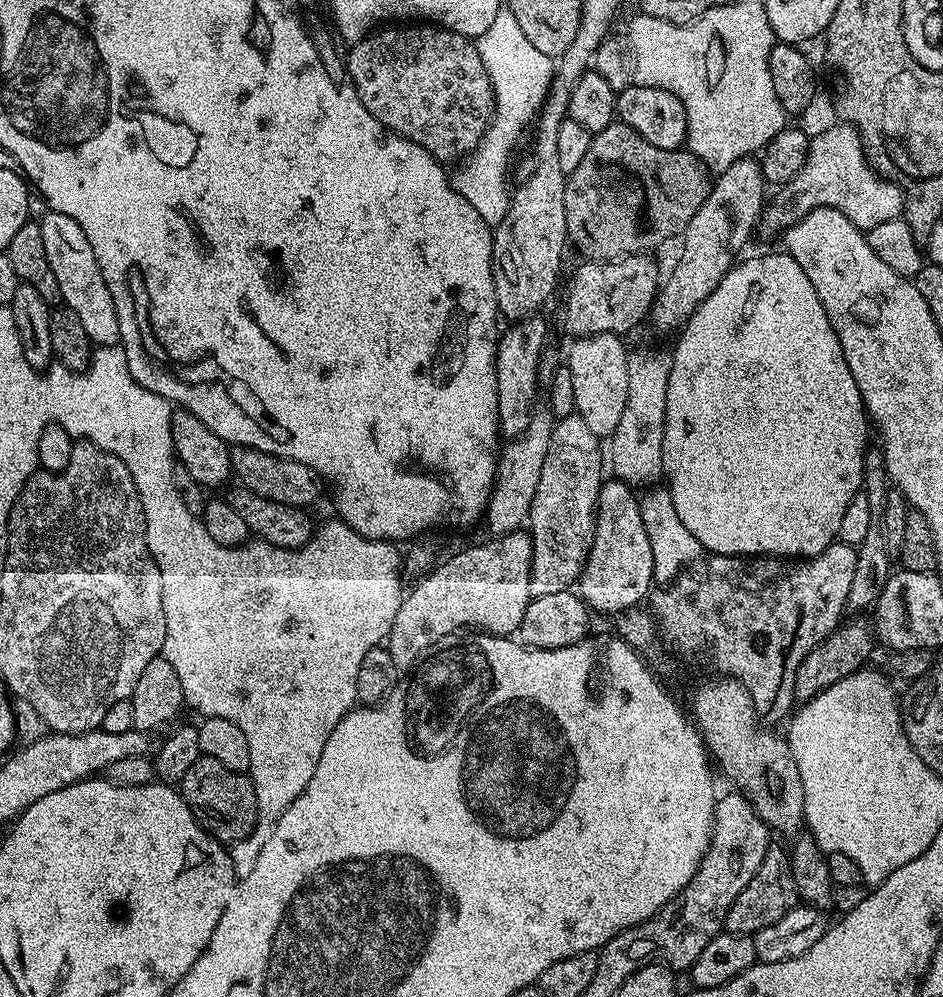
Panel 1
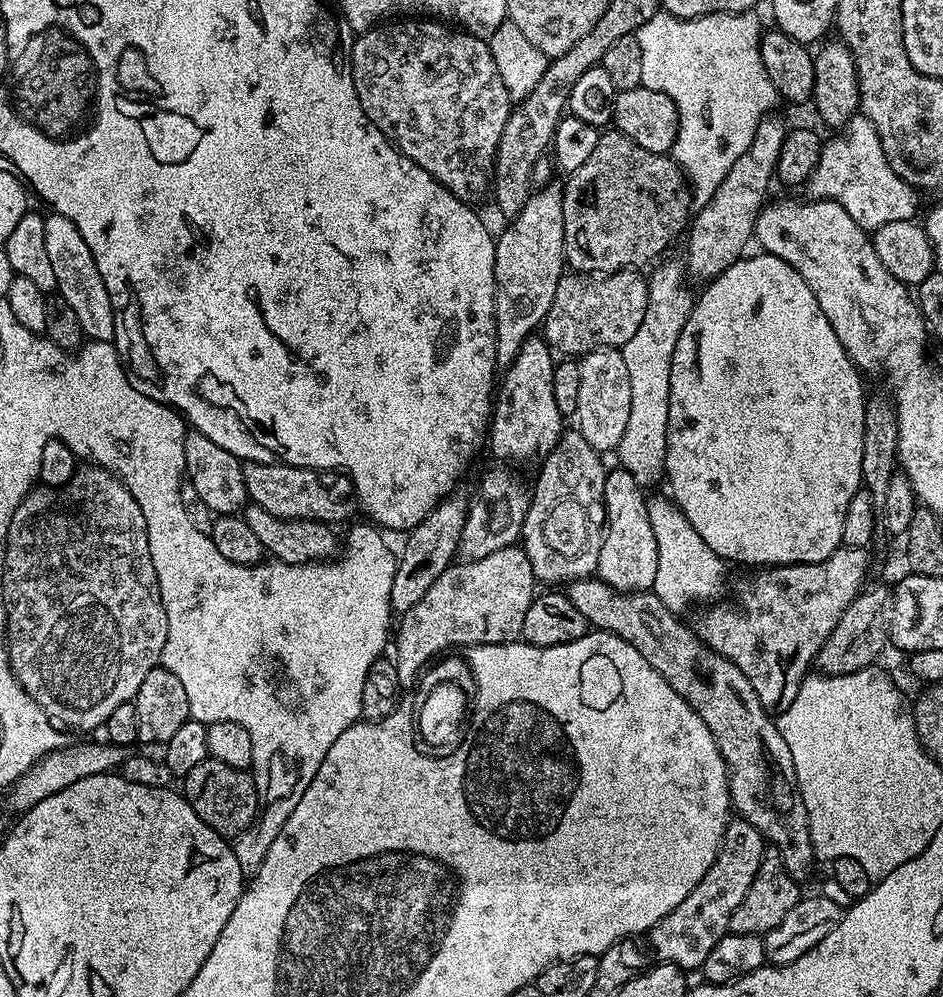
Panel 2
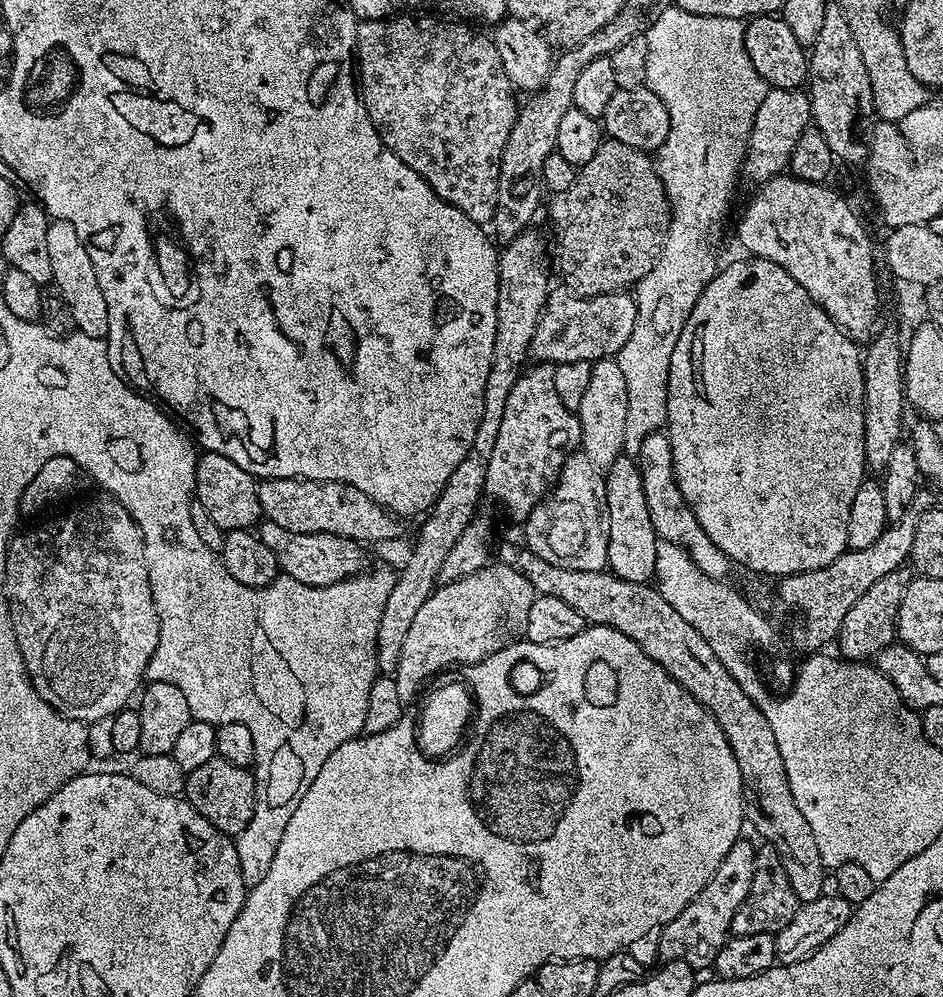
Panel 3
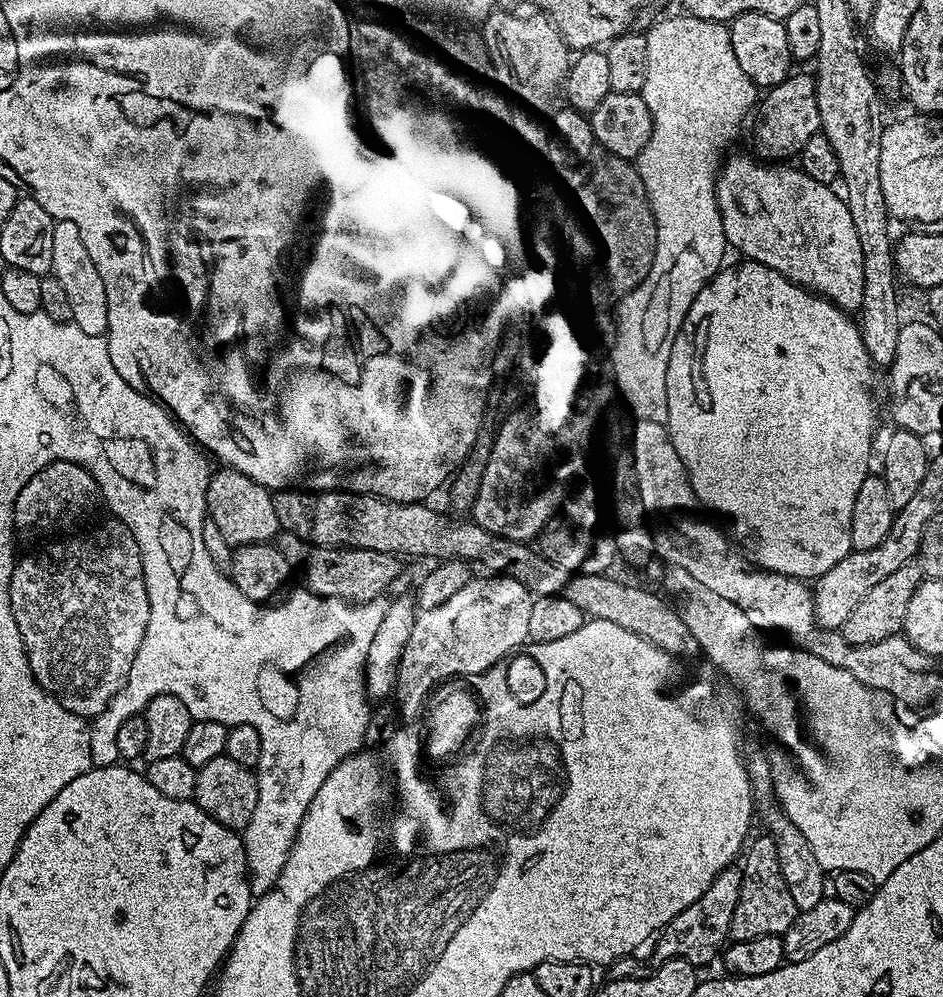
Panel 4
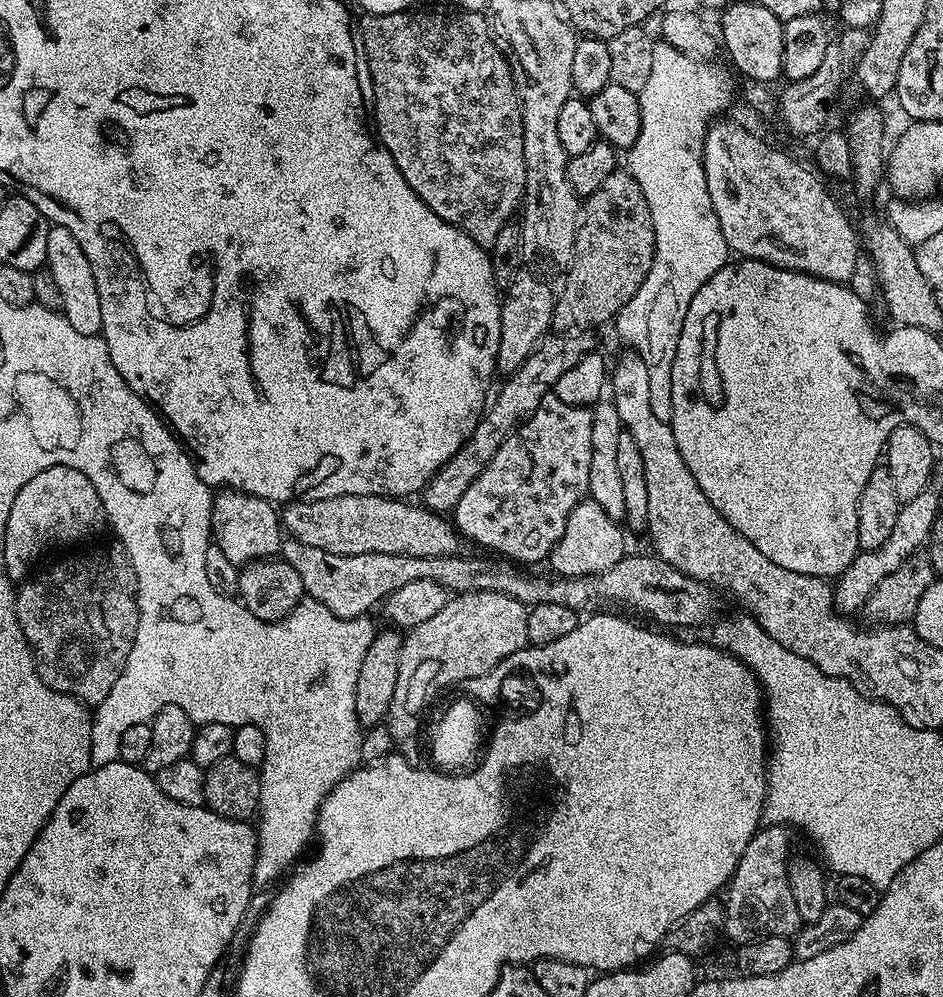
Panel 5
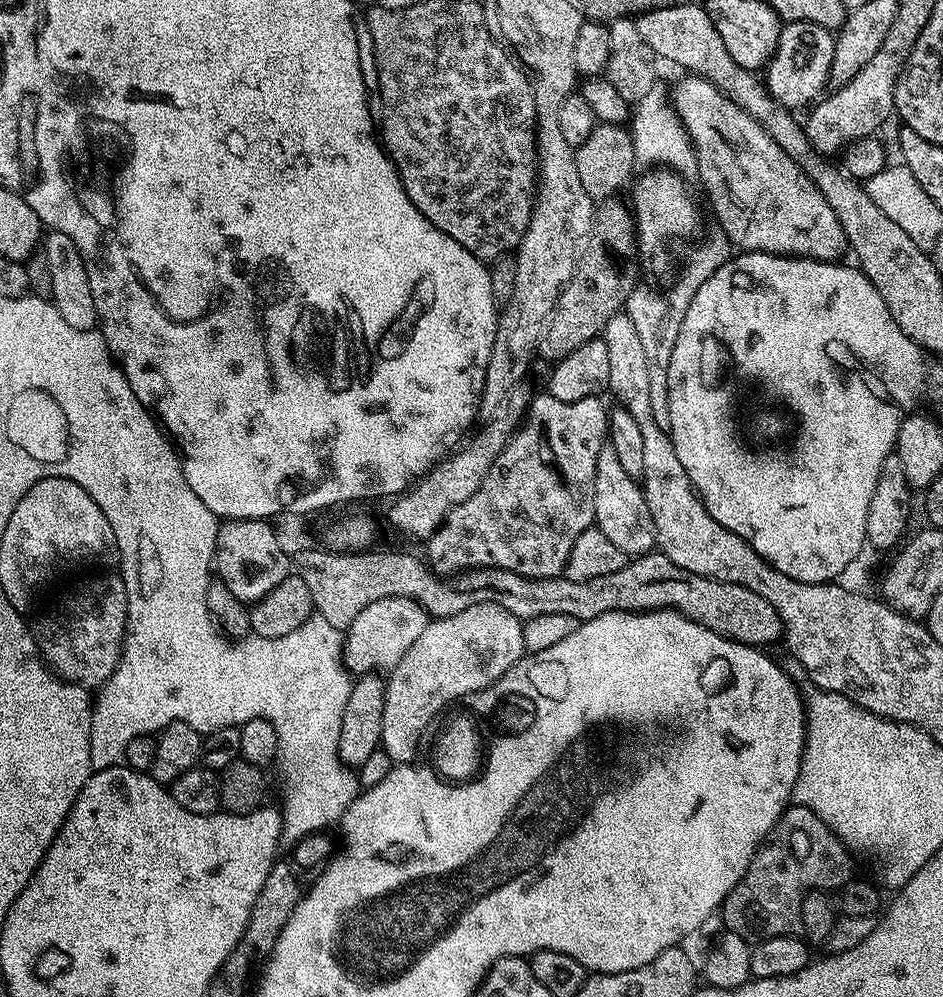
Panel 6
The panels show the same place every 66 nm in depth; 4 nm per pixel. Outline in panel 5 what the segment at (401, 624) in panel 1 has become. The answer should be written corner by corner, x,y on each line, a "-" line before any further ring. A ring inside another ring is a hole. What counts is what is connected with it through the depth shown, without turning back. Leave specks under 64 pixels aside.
469,590
453,595
448,604
442,606
442,610
438,610
438,614
434,614
434,618
426,618
426,622
422,622
418,627
411,629
403,637
397,682
386,721
393,741
397,745
404,744
404,748
408,752
414,751
416,744
412,739
420,732
420,715
423,714
424,707
443,688
448,688
451,684
460,686
463,685
465,680
484,676
490,670
494,670
494,666
498,666
498,662
502,662
510,654
514,654
520,648
525,647
528,644
527,617
528,608
526,605
506,594

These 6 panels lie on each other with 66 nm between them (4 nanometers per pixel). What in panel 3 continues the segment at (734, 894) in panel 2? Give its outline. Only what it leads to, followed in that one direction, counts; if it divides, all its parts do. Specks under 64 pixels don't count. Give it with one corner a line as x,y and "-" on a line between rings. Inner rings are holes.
747,838
736,840
734,846
730,846
730,854
722,858
710,882
702,886
702,890
689,902
686,910
682,910
678,918
659,929
660,952
665,961
681,960
694,970
711,969
715,965
718,950
722,950
722,946
730,938
734,914
738,906
742,906
746,894
750,894
750,882
754,880
756,849
757,845
751,844

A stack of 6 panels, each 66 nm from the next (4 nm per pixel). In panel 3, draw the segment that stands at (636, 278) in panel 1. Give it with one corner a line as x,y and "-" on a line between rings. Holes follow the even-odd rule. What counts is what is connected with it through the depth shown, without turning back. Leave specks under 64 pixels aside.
563,286
553,287
534,330
531,355
536,356
537,361
555,365
615,357
622,346
626,346
634,330
635,317
636,302
627,291
577,296

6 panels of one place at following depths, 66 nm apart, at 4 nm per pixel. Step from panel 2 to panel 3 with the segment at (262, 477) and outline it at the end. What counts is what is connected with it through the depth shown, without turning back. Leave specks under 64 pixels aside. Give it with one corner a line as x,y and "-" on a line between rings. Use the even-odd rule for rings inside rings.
274,478
260,480
256,485
258,502
264,520
278,522
282,530
294,530
294,534
338,534
342,538
350,538
357,542
380,544
383,540
396,540
400,536
401,521
393,516
387,508
371,500
358,486
350,486
337,480
297,480
296,478

